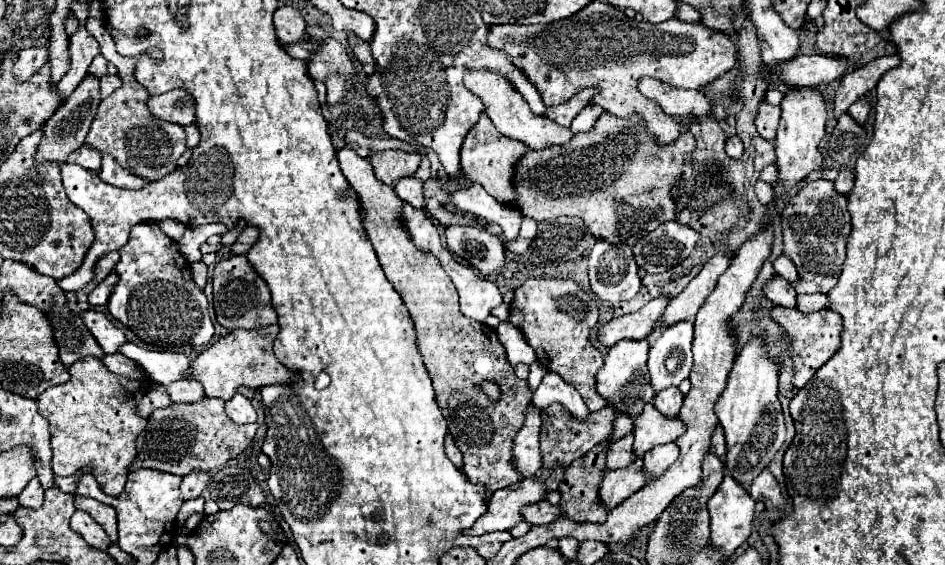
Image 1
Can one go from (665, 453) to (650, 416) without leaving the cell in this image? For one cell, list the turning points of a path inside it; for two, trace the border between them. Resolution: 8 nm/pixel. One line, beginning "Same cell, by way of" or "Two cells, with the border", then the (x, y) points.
Two cells, with the border (643, 457), (643, 455), (646, 454), (648, 450), (651, 450), (652, 448), (659, 446), (660, 444), (676, 441)

